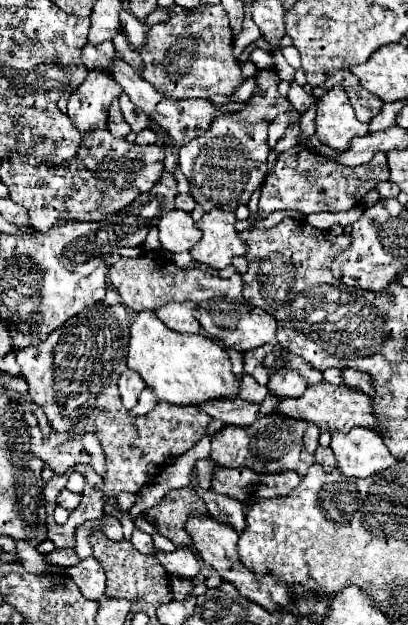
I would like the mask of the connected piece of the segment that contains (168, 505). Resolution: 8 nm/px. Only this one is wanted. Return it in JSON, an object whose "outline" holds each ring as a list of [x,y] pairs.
{"outline":[[[182,487],[170,491],[160,505],[146,511],[146,519],[154,521],[156,531],[168,537],[176,547],[190,547],[192,541],[186,533],[186,517],[190,513],[208,513],[204,501],[196,495],[192,487]]]}

